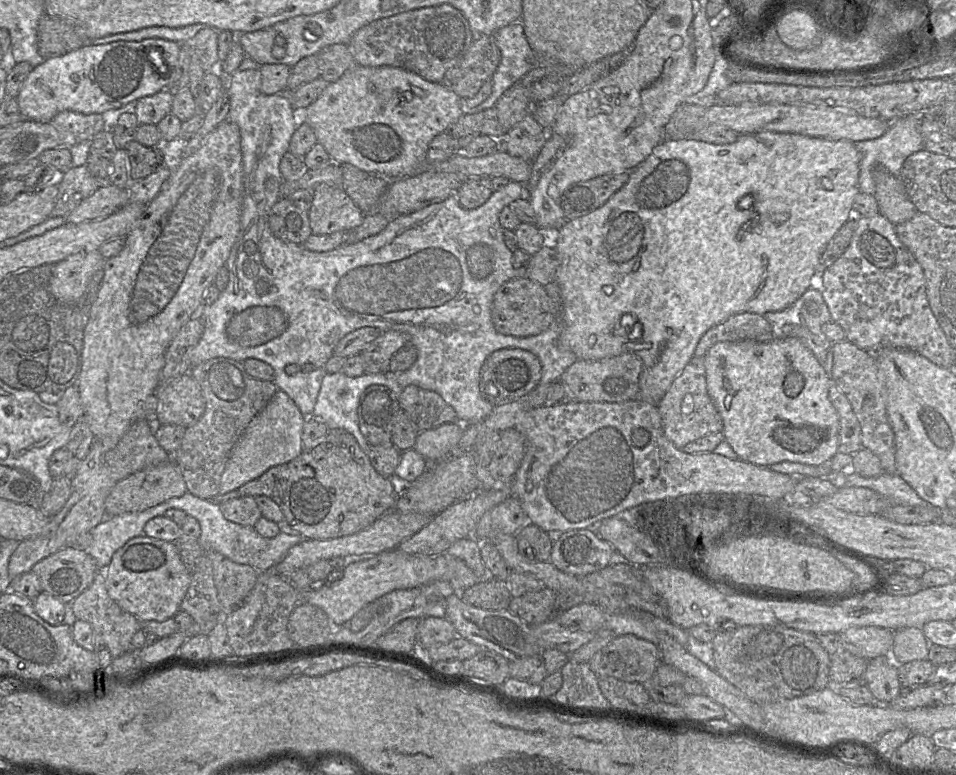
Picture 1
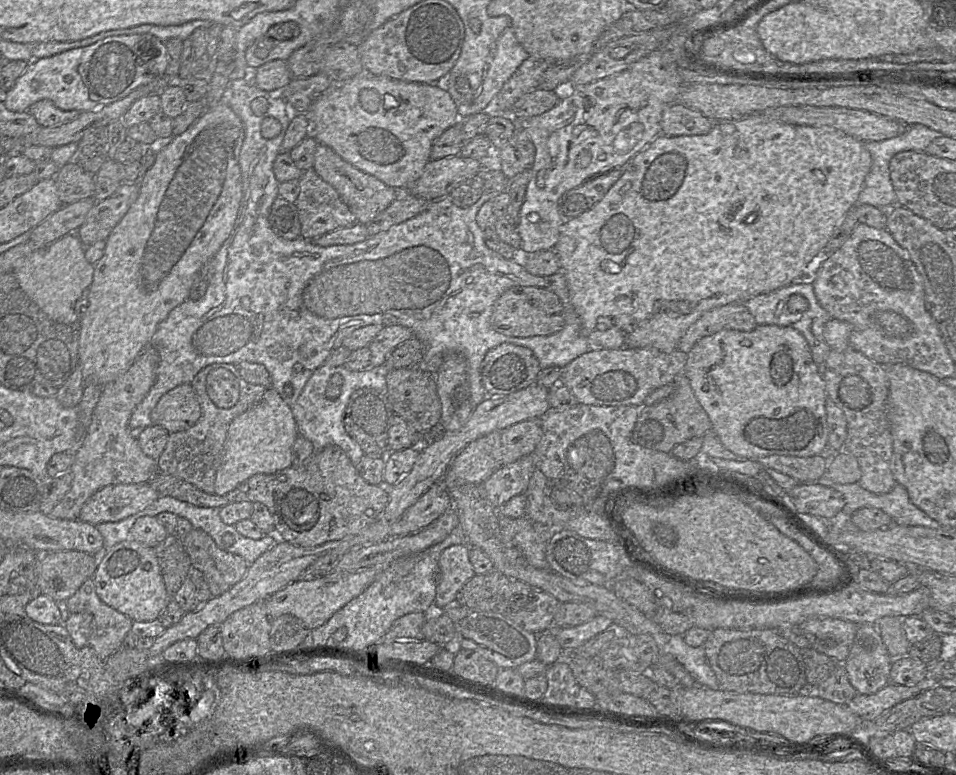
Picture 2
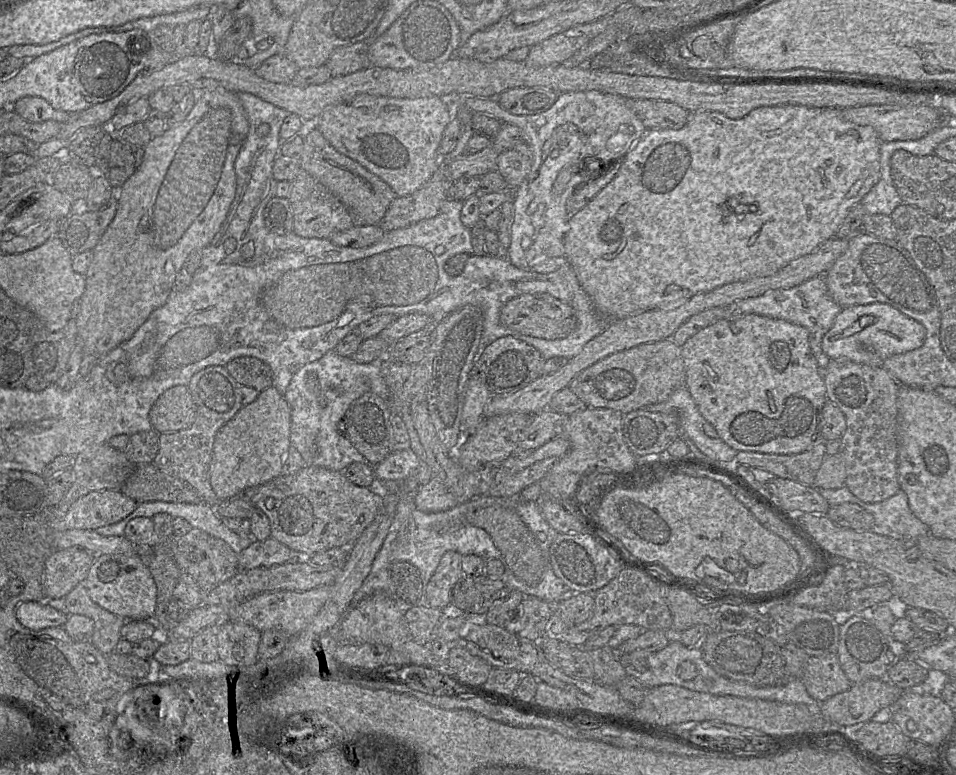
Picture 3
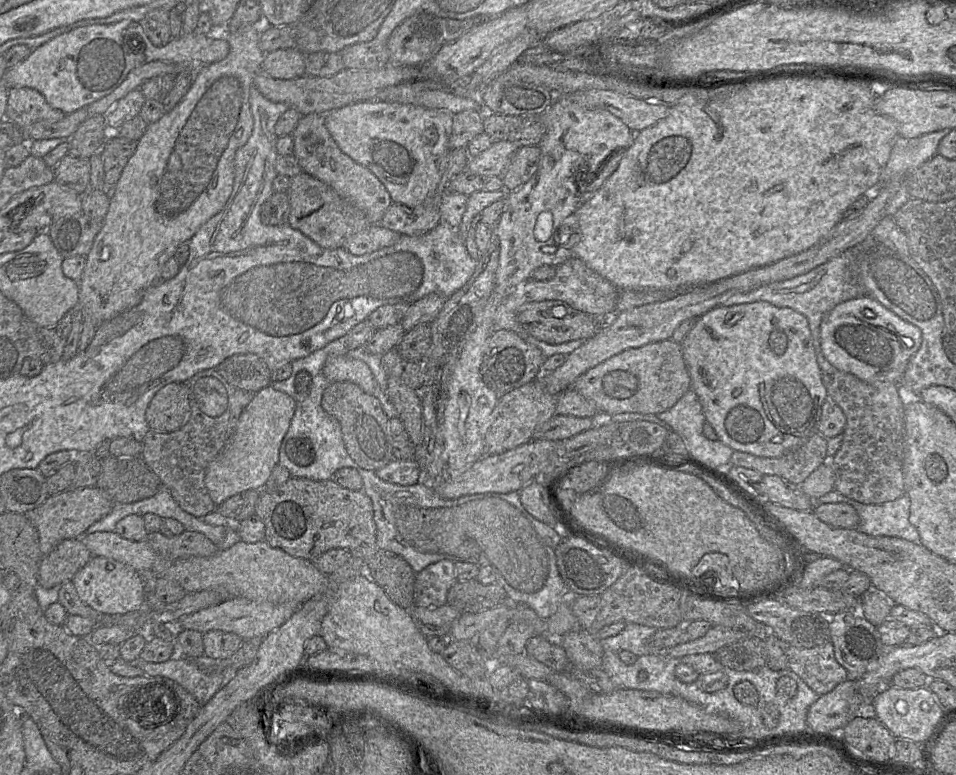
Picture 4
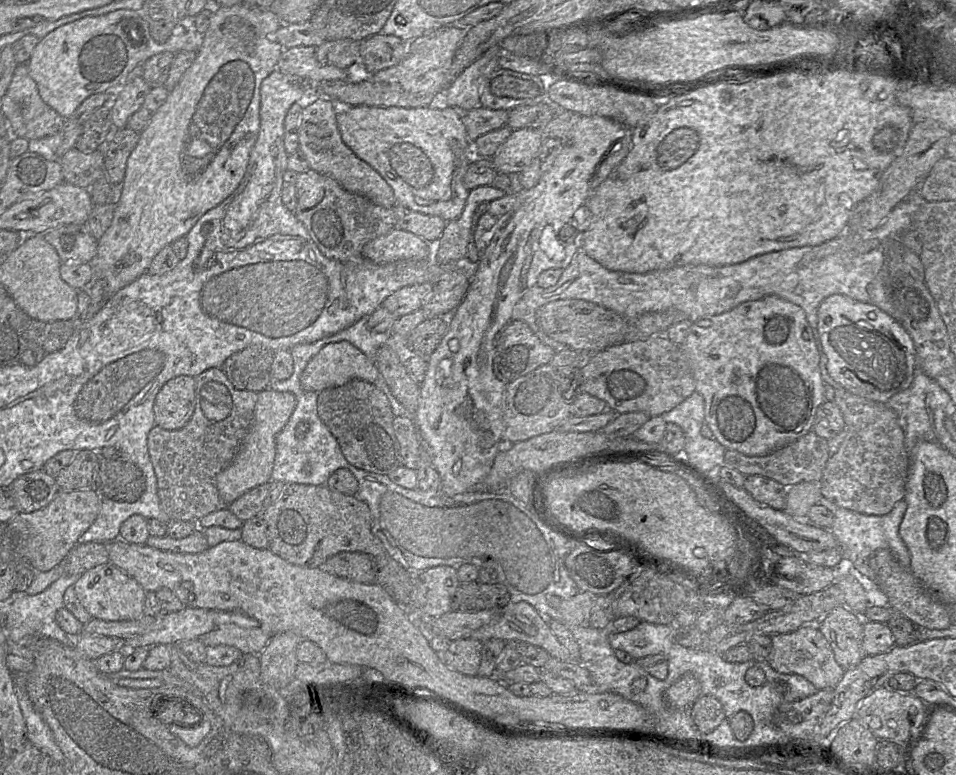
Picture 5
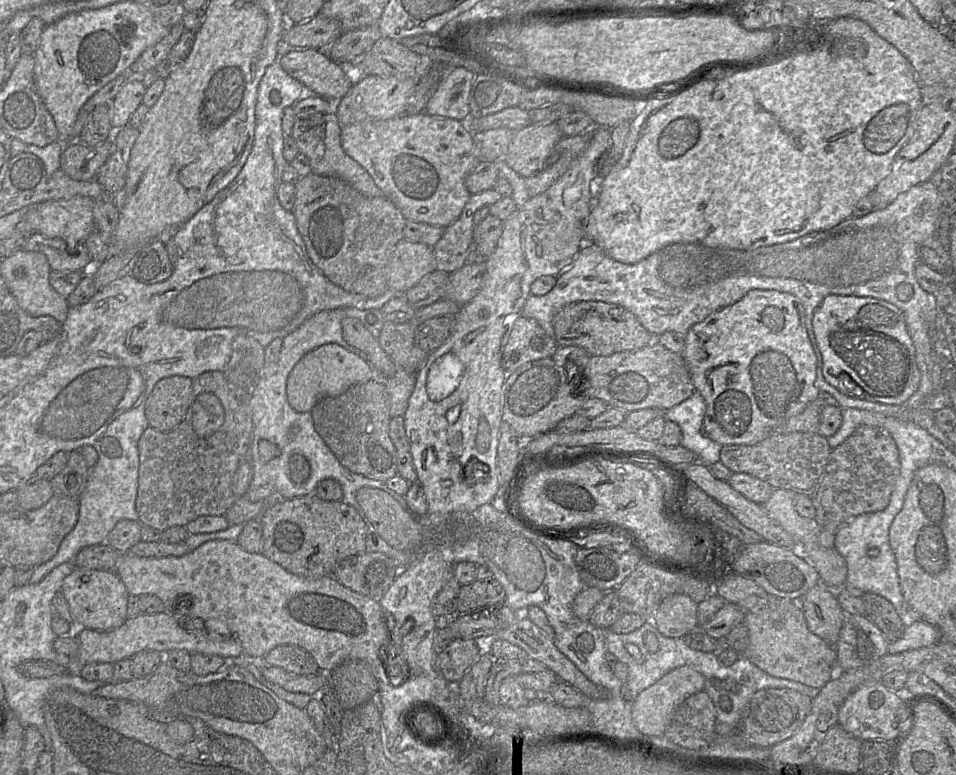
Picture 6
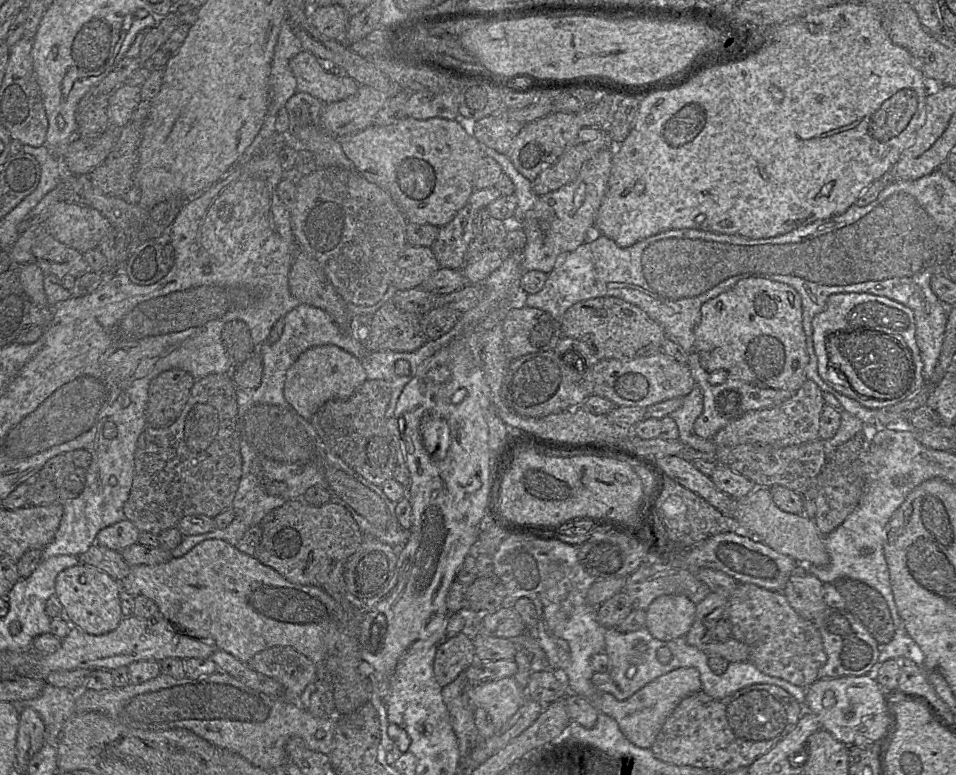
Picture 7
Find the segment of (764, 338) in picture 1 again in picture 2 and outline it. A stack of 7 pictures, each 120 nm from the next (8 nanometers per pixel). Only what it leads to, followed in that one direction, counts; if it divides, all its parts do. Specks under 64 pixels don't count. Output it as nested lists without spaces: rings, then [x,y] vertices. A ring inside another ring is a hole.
[[[744,303],[727,304],[704,313],[689,327],[678,343],[678,349],[689,353],[702,338],[721,330],[753,331],[758,326]]]

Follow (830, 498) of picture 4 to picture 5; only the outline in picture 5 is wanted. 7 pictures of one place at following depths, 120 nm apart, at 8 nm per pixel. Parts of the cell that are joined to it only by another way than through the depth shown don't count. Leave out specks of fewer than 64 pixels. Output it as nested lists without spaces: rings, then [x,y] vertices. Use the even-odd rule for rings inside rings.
[[[824,497],[819,499],[818,505],[824,506],[834,514],[834,522],[829,530],[838,542],[839,549],[842,552],[842,559],[845,558],[851,561],[861,574],[874,582],[874,573],[869,566],[869,559],[879,549],[890,550],[900,565],[905,570],[910,570],[910,553],[899,535],[899,527],[907,509],[905,499],[897,502],[890,513],[882,516],[854,512],[839,507]]]

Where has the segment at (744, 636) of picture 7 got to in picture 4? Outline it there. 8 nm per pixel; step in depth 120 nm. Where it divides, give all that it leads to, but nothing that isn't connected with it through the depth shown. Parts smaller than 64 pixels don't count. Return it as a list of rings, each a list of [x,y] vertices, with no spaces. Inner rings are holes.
[[[831,641],[813,648],[790,646],[787,669],[797,674],[820,696],[849,678],[847,670],[835,658]]]

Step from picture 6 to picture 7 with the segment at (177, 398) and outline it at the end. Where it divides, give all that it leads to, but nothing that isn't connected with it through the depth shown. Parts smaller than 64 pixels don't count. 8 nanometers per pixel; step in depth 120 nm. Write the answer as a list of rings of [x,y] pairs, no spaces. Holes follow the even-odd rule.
[[[170,369],[154,378],[148,388],[146,419],[152,427],[171,425],[184,408],[196,379],[181,369]]]

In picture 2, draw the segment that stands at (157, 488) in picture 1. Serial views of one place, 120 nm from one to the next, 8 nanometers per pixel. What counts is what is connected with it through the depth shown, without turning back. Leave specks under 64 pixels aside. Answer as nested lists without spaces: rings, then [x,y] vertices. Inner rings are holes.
[[[148,482],[109,485],[98,490],[86,501],[78,520],[94,526],[119,522],[144,510],[159,497]]]

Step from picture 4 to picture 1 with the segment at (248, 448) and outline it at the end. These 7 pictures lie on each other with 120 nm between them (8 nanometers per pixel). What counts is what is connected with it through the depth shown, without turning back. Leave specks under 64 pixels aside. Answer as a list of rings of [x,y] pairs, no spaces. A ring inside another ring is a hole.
[[[277,390],[264,409],[257,414],[234,446],[221,476],[219,494],[237,490],[260,477],[269,468],[285,464],[302,452],[302,431],[306,417],[295,402],[282,390]]]

